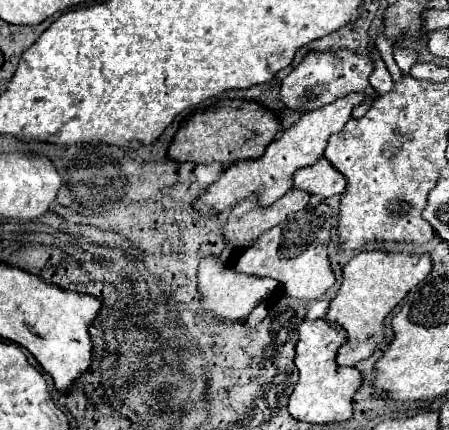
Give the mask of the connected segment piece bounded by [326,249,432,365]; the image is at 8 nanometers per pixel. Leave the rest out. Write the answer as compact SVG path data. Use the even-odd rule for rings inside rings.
M374 249L358 253L342 271L344 281L328 307L326 321L336 321L348 331L348 343L338 349L338 365L356 365L358 361L368 359L386 339L384 319L412 287L416 287L432 273L432 257L428 253Z

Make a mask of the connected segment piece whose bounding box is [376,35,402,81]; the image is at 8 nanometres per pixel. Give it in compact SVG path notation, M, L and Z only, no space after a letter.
M378 35L376 47L378 47L378 51L380 51L380 55L382 55L382 59L384 59L384 63L386 63L388 71L390 71L390 75L392 75L392 79L398 81L402 77L402 71L400 71L400 67L396 65L396 61L392 57L392 43L388 39L384 39L382 35Z

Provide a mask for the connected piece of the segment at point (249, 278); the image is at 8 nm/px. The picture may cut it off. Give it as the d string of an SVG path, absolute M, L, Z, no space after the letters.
M226 253L202 257L200 269L198 269L198 283L200 283L200 293L204 295L204 309L212 311L214 317L218 317L220 321L226 321L226 323L246 319L250 315L250 311L264 297L270 297L278 287L278 281L272 277L256 277L256 275L240 273L236 269L232 257Z

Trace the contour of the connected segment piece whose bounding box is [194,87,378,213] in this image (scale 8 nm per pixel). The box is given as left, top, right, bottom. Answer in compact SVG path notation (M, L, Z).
M368 87L366 91L360 93L350 93L348 97L336 99L330 105L324 105L316 111L310 111L306 115L300 117L300 121L282 131L280 137L276 137L264 151L262 157L256 159L246 159L246 161L238 161L234 165L230 165L220 179L208 187L208 191L194 203L194 207L202 213L210 213L210 211L226 211L230 207L234 207L238 201L242 201L244 197L248 197L250 193L258 193L258 201L260 205L270 205L276 199L280 199L284 193L288 193L292 189L292 177L300 167L312 165L316 163L322 155L324 149L328 145L328 139L332 133L340 133L344 129L344 125L352 119L352 111L368 101L378 99L378 93Z

